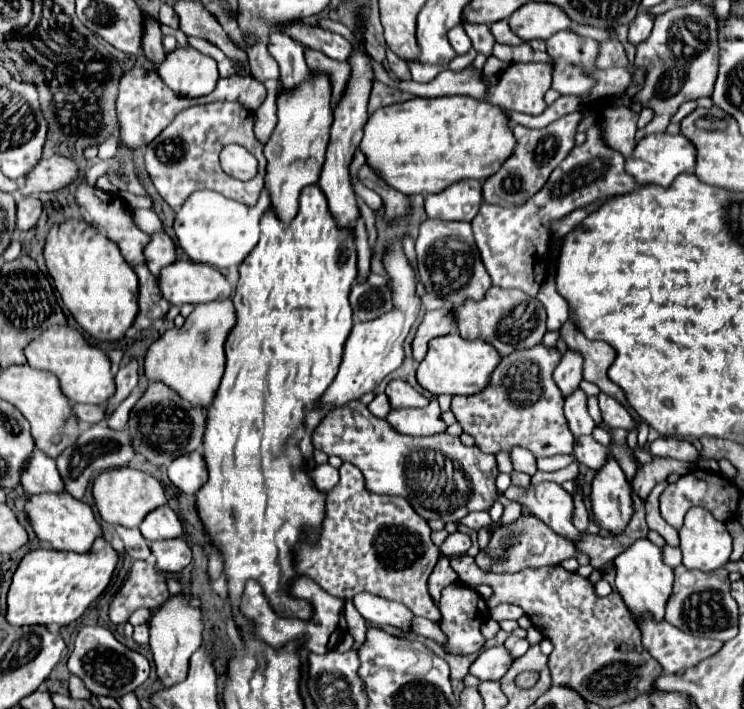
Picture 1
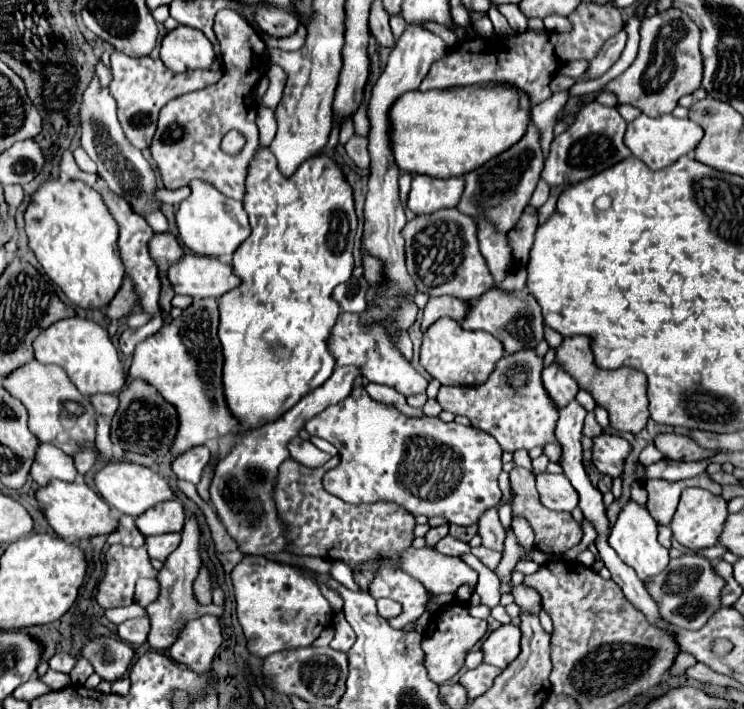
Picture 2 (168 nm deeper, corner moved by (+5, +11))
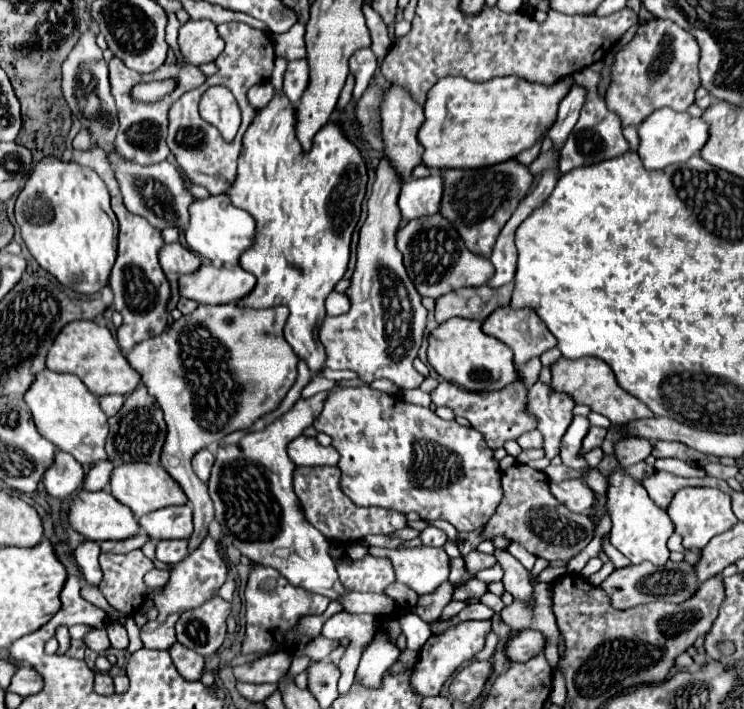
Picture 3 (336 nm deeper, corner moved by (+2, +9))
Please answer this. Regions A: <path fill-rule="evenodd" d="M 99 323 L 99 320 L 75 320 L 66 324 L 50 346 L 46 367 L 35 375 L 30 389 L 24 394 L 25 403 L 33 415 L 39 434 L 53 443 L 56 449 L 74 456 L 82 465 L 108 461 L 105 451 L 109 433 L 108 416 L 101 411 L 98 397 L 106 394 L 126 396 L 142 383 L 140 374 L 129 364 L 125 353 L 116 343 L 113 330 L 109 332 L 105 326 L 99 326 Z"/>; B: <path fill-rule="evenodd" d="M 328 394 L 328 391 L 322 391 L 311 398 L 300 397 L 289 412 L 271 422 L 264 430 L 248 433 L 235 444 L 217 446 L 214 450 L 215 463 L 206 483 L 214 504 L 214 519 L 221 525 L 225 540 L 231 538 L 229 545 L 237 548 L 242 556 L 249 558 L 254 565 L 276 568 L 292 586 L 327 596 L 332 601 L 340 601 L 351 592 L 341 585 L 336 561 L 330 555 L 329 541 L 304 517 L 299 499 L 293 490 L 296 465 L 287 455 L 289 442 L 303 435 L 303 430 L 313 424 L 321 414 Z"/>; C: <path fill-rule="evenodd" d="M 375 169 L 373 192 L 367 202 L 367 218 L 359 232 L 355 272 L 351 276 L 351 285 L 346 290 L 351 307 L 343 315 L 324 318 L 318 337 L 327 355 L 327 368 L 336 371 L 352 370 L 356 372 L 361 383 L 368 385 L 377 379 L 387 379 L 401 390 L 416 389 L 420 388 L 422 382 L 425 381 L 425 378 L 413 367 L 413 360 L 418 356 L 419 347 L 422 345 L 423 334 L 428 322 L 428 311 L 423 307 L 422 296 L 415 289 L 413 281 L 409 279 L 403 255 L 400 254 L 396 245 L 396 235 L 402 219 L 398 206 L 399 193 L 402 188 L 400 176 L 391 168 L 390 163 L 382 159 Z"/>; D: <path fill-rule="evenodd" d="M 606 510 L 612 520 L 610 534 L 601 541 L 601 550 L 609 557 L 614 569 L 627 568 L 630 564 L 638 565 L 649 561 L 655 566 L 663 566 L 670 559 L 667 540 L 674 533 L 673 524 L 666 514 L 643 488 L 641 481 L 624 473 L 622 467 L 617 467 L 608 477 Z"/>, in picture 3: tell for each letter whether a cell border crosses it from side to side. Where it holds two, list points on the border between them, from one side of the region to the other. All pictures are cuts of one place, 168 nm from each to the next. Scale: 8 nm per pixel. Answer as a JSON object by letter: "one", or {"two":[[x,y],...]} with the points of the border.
{"A":{"two":[[45,367],[54,371],[73,373],[92,393],[98,396]]},"B":"one","C":"one","D":{"two":[[609,534],[609,542],[631,563]]}}

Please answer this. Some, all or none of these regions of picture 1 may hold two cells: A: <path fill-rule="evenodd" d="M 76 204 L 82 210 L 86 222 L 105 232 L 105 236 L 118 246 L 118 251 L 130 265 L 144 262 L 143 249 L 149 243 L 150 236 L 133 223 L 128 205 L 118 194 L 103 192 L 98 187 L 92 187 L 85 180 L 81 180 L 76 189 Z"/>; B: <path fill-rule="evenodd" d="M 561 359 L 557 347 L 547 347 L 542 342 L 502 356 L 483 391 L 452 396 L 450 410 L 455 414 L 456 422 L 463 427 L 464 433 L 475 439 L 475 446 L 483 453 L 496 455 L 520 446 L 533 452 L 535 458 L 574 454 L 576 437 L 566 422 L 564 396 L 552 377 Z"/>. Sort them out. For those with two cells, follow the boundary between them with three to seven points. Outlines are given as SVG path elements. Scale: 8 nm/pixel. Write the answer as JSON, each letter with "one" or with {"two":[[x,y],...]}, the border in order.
{"A":"one","B":"one"}

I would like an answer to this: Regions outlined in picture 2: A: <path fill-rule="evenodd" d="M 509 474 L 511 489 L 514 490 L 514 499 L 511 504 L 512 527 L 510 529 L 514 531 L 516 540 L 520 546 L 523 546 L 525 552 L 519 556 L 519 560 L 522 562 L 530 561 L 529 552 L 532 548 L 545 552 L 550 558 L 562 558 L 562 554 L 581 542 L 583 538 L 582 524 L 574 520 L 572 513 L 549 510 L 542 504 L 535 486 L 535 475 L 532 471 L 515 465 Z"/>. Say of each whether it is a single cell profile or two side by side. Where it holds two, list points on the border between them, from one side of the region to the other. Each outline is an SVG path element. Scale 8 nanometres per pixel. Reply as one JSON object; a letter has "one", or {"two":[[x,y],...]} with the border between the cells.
{"A":{"two":[[513,516],[521,515],[530,526],[533,533],[533,547]]}}

